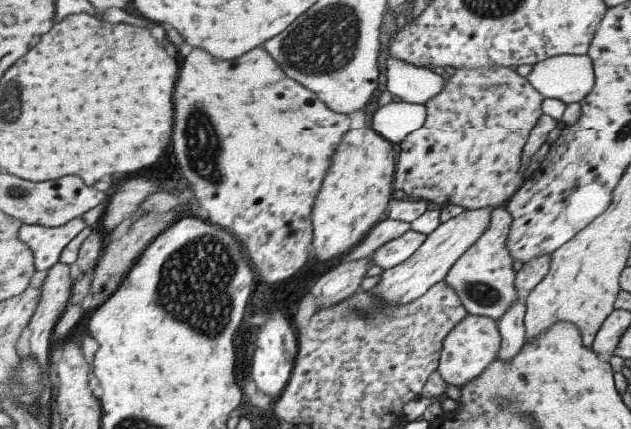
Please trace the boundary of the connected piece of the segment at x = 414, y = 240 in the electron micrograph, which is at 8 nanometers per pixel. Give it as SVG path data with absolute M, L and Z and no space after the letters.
M409 230L383 245L376 246L373 255L370 256L372 266L383 270L396 268L416 253L426 237L424 233Z

